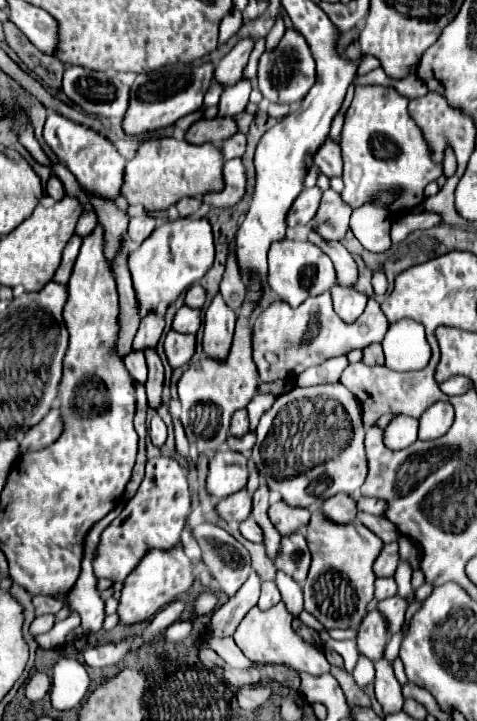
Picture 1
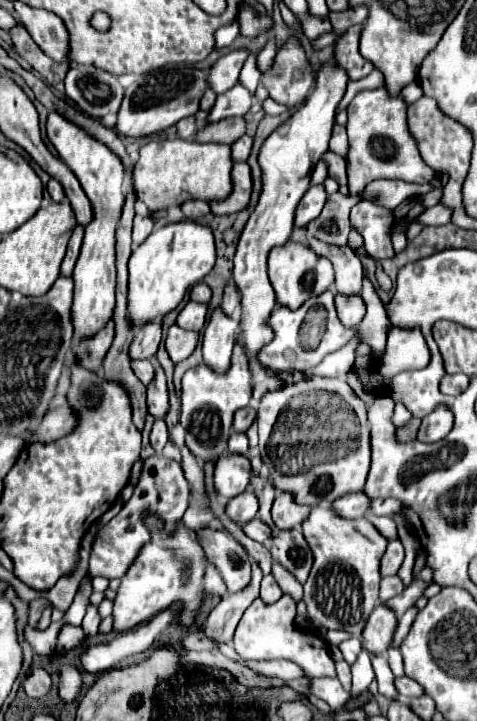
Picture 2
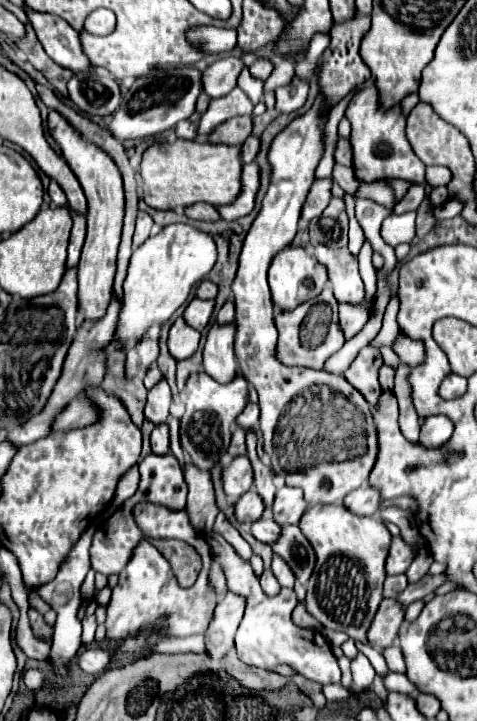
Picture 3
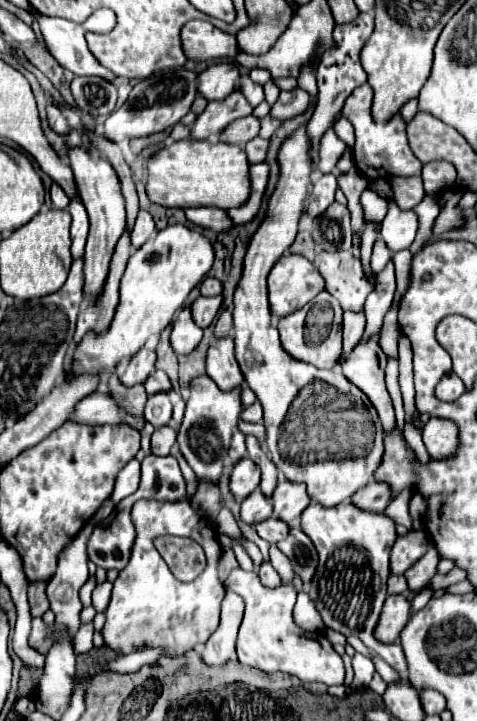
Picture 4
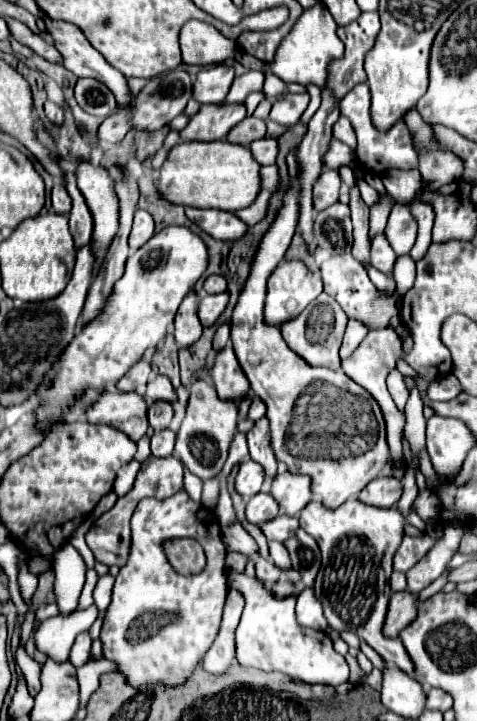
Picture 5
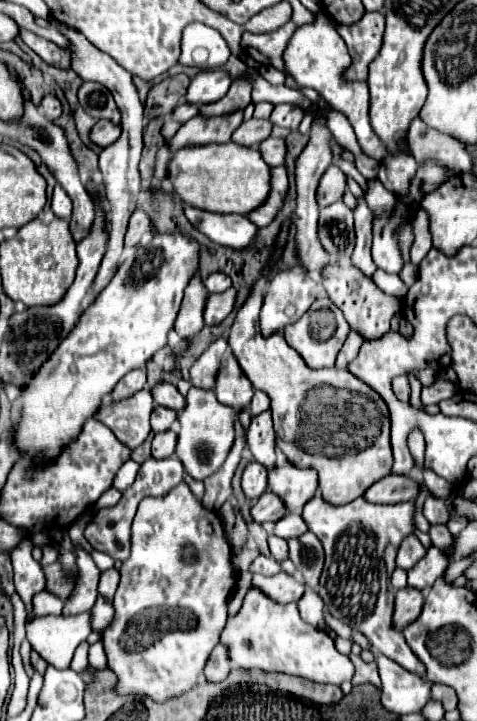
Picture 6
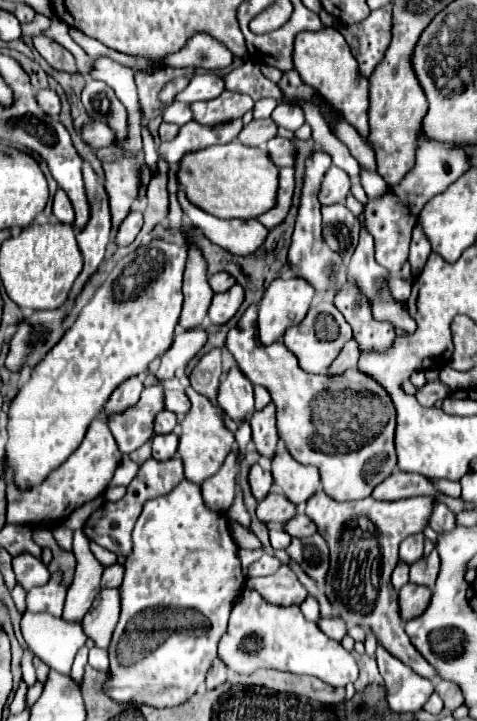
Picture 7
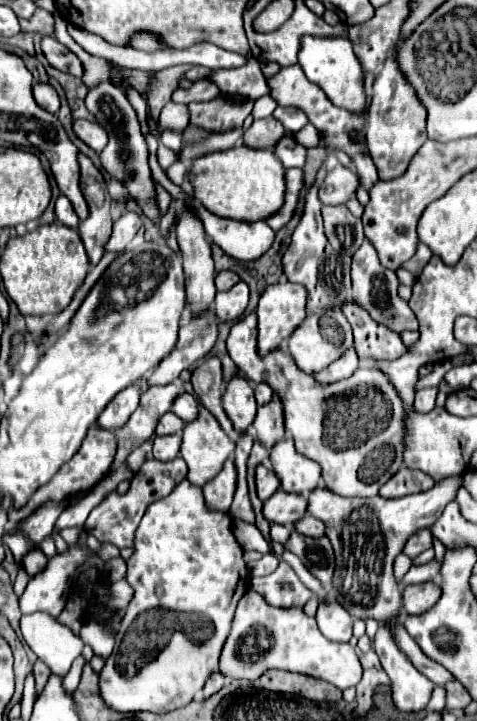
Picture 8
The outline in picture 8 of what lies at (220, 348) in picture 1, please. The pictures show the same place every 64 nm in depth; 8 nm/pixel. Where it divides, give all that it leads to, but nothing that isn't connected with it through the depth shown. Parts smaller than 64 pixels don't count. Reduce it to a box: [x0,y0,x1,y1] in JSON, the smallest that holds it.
[222,374,256,432]

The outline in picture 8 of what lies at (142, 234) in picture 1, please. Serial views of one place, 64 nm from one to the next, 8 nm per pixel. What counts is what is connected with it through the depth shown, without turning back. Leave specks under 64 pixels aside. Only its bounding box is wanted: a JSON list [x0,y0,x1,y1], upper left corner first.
[106,212,142,252]

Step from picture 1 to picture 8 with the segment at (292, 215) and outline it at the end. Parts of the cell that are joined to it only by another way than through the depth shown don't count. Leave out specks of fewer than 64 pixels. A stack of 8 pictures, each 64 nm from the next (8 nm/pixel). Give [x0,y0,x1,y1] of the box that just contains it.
[318,166,358,204]

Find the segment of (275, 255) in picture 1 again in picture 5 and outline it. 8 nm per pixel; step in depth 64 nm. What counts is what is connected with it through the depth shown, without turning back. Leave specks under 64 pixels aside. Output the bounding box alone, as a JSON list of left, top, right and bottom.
[264,260,322,324]

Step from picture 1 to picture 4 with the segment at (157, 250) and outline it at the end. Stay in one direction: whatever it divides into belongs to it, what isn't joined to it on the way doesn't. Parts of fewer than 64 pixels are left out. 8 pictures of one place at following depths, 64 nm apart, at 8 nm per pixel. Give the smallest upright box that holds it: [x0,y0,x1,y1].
[74,224,214,374]

